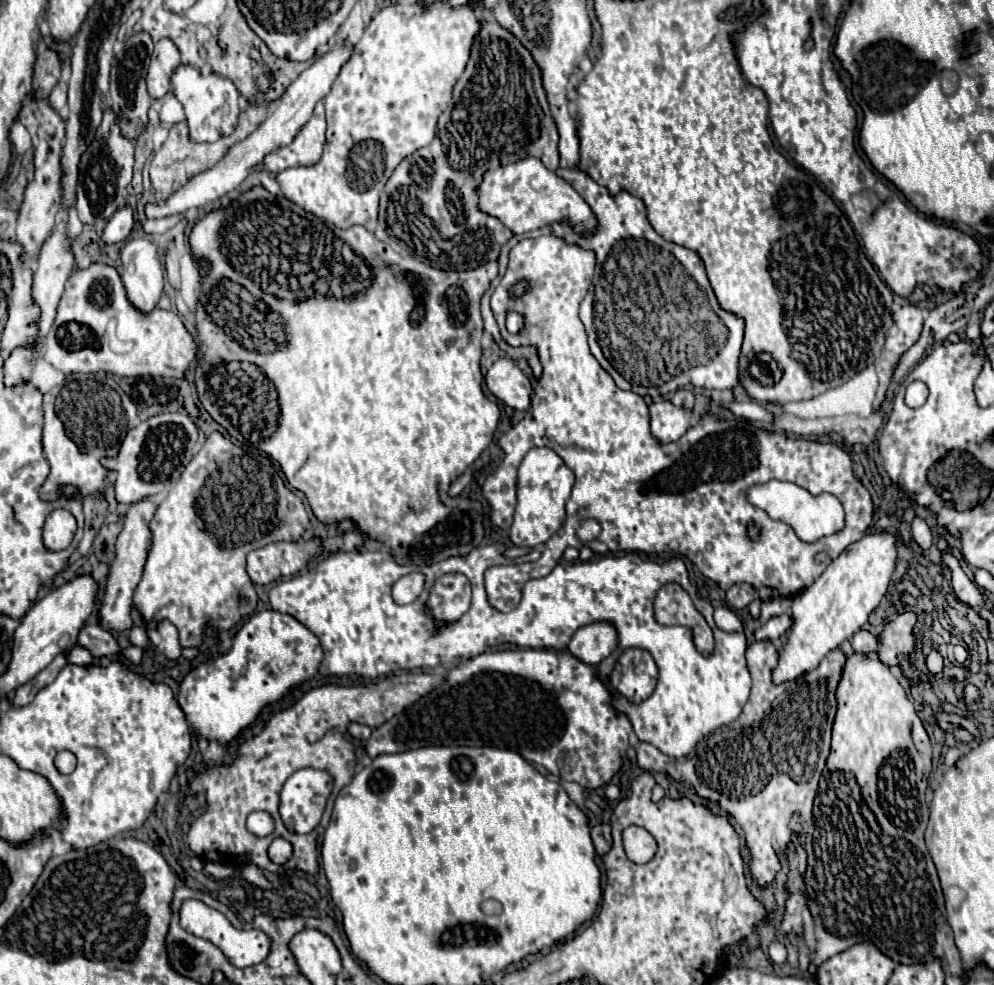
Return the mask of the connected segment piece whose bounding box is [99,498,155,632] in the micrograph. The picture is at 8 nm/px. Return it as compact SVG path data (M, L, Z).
M145 498L141 502L135 502L129 506L129 512L125 516L125 522L123 522L123 530L117 538L117 544L115 544L115 562L113 566L109 568L109 576L107 576L107 588L105 588L105 600L103 600L103 606L99 610L99 618L101 618L101 624L103 628L107 630L125 630L125 628L131 628L133 626L133 620L129 616L129 610L131 610L131 602L133 602L133 592L141 580L141 574L143 574L143 566L145 566L145 560L147 560L147 554L149 554L149 548L151 548L151 530L149 530L149 522L155 514L155 504Z

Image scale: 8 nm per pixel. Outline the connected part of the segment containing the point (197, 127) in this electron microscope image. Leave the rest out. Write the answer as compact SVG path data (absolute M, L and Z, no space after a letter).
M179 66L171 82L173 82L173 94L185 108L189 138L193 142L213 142L219 140L221 136L229 136L237 128L237 118L241 114L239 90L231 80L215 74L203 76L199 70L191 66Z

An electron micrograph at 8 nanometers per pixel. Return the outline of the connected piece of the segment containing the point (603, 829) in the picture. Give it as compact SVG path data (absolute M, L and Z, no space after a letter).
M597 824L597 826L593 826L591 828L591 840L593 840L593 844L595 844L595 850L597 850L597 854L605 854L605 852L609 852L609 848L611 848L611 826L609 824Z

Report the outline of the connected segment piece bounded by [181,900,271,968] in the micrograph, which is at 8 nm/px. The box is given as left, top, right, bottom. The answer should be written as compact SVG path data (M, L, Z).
M199 900L183 902L183 906L181 906L181 928L185 928L187 932L191 932L199 938L213 942L219 950L223 950L223 954L229 958L229 962L237 968L247 968L247 966L263 962L269 954L269 948L271 948L271 940L265 932L261 932L261 930L237 930L229 924L229 920L221 912L209 908L207 904L203 904Z

